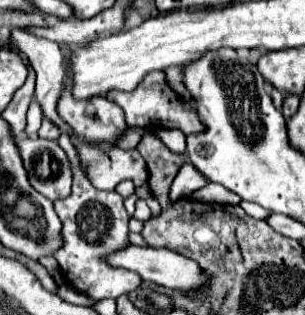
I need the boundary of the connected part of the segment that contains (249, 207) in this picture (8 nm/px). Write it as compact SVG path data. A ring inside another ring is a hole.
M240 202L240 206L244 208L244 212L248 214L248 216L252 216L252 218L258 218L258 220L264 220L270 212L268 210L264 210L264 208L260 208L258 204L254 204L254 202Z

